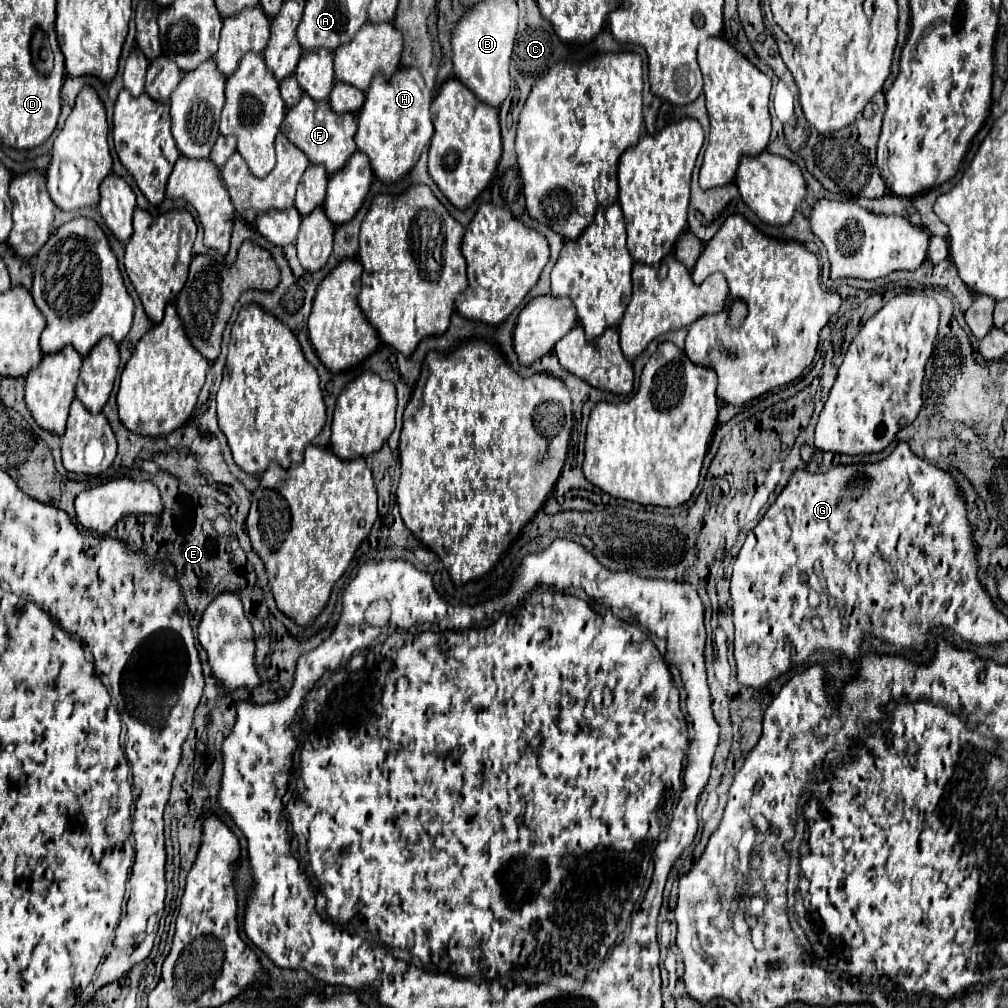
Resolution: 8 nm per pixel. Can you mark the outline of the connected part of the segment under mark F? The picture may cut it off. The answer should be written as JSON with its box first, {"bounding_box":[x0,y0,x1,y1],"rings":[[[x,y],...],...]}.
{"bounding_box":[281,92,357,174],"rings":[[[305,92],[301,96],[301,100],[293,108],[287,110],[285,120],[281,124],[281,132],[285,132],[285,136],[291,140],[291,144],[295,144],[299,150],[303,150],[311,164],[323,164],[329,174],[337,172],[349,160],[349,156],[357,150],[357,146],[353,144],[355,130],[357,130],[355,114],[333,112],[325,100],[317,102]]]}

